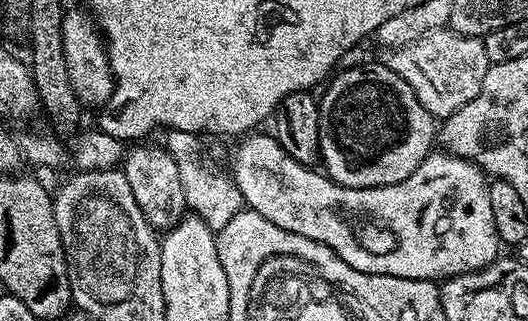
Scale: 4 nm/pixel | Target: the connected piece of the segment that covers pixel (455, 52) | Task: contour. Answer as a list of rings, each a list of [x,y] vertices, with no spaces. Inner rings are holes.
[[[448,27],[431,31],[402,49],[385,49],[382,54],[380,64],[395,71],[395,75],[415,91],[415,99],[419,99],[435,119],[450,117],[459,111],[459,107],[471,103],[471,99],[479,95],[490,67],[482,38],[459,35]]]

